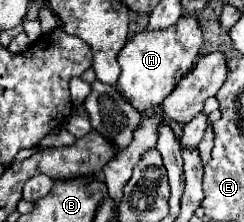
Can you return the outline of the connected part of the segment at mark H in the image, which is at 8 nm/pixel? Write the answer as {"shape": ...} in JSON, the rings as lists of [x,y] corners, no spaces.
{"shape":[[[182,16],[174,26],[160,32],[140,32],[126,42],[118,54],[122,74],[118,88],[132,108],[140,114],[156,108],[178,86],[182,76],[192,68],[194,58],[202,46],[202,30],[194,16]]]}

